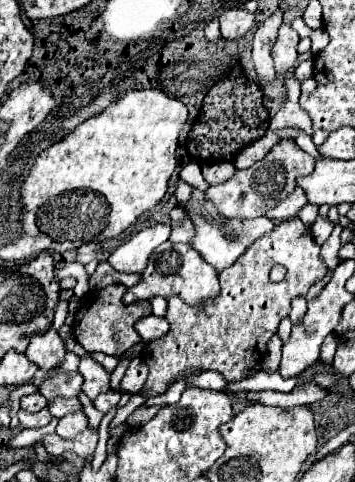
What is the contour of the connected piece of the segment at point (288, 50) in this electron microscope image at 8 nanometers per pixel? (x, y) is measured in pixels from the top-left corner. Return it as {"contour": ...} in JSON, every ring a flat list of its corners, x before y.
{"contour":[[281,24,275,46,271,48,271,56,275,60,275,70,279,74,285,74,295,64,295,60,297,60,297,42,299,42,297,32,289,24]]}

